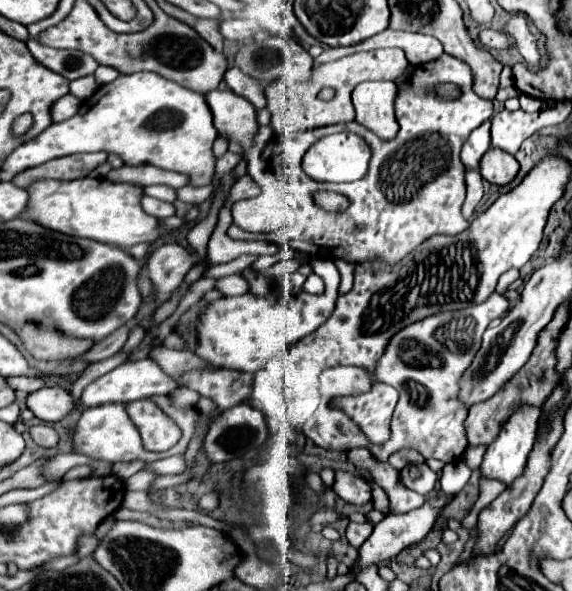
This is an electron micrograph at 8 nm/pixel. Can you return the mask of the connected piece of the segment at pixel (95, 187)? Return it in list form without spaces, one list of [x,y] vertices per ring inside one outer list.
[[[93,177],[75,181],[37,179],[27,187],[27,193],[27,207],[19,217],[49,227],[51,231],[103,241],[121,249],[129,249],[135,243],[149,243],[163,235],[159,221],[141,209],[143,189],[129,183],[113,183],[109,179]]]

